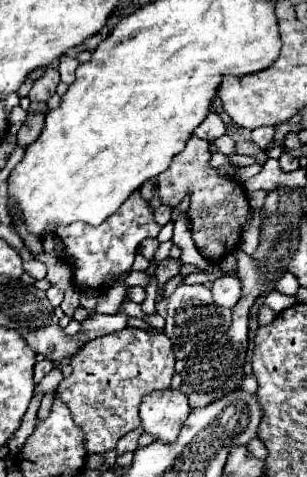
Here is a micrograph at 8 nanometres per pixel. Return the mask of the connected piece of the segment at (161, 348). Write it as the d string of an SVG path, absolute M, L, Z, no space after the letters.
M123 330L87 342L85 348L71 358L71 366L73 366L73 374L69 378L63 378L59 384L59 398L69 406L73 422L87 434L87 444L85 444L87 452L105 454L109 450L115 450L117 442L127 432L141 426L139 404L143 396L147 396L147 392L151 390L169 388L171 378L175 374L175 354L171 348L171 340L163 334L163 330L157 332Z

